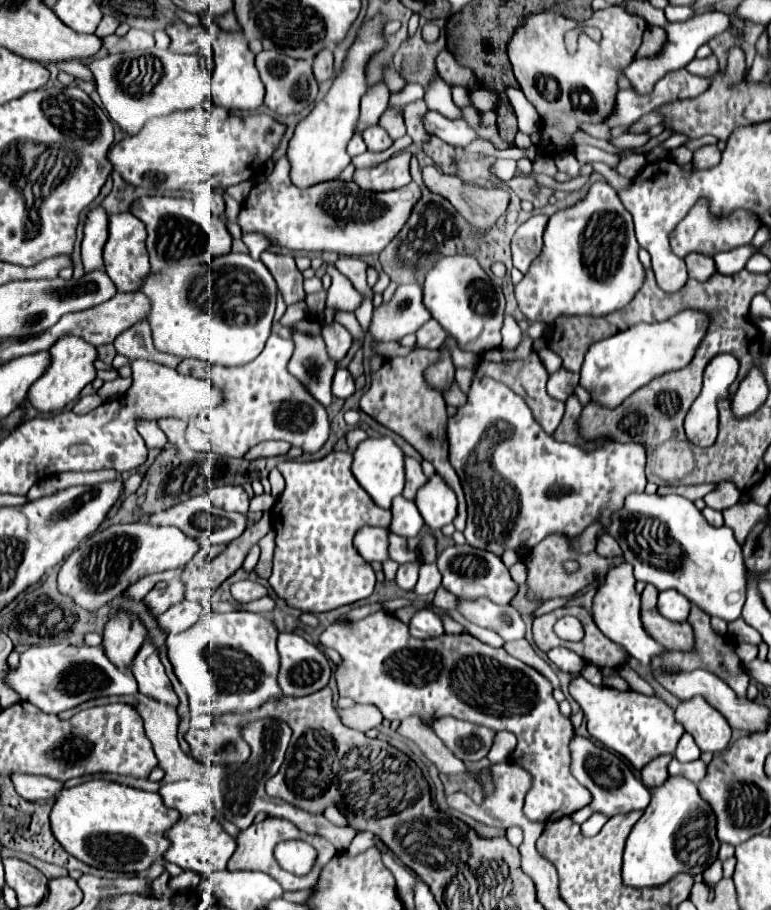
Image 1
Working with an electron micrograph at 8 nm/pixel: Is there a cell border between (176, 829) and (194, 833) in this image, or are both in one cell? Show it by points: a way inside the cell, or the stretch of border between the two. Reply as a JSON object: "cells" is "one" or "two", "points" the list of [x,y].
{"cells":"one","points":[[185,826]]}

